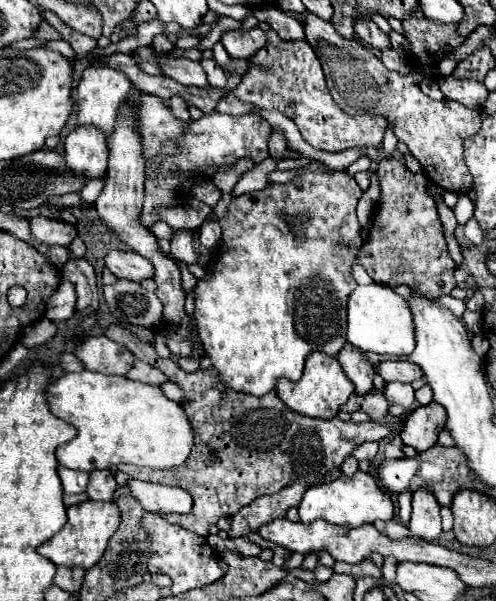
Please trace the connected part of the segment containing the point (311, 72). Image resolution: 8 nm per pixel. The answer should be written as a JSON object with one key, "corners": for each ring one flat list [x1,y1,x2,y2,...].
{"corners":[[267,32,267,44,251,58,255,64,265,64,271,70,249,70,241,84,233,90,239,100,249,102,257,108,275,108,287,118,291,118,305,142,309,142,317,150,341,152,347,148,381,148,383,134,387,122,383,116,365,114,365,116,347,116,339,112,339,106,331,100,327,90,321,64,313,52,313,48,305,40,297,40,291,44,283,44,277,32]]}

